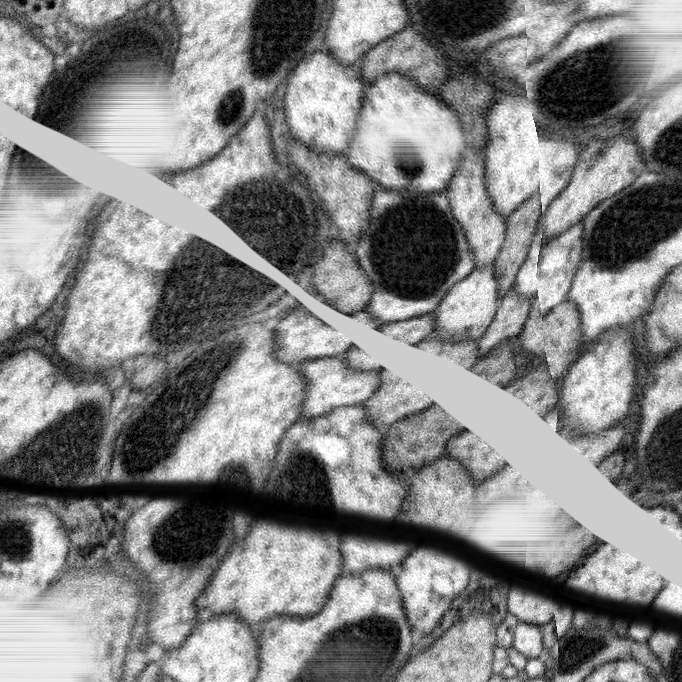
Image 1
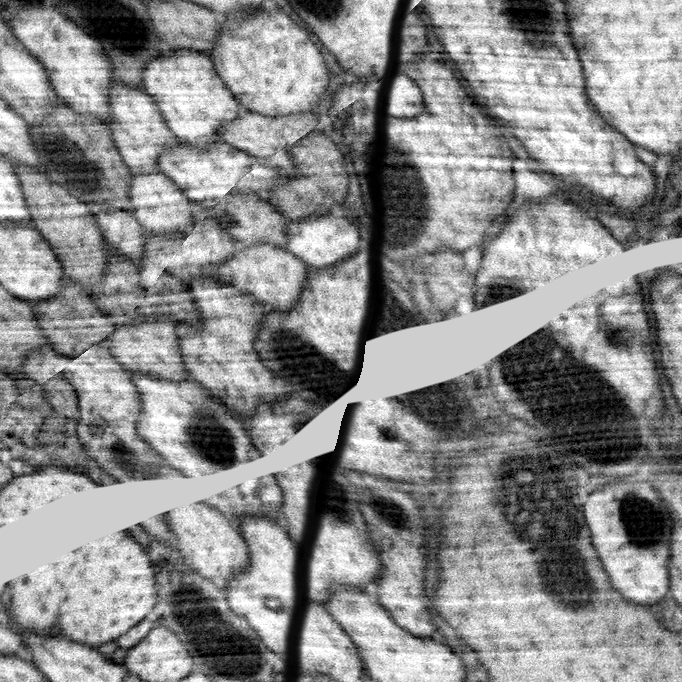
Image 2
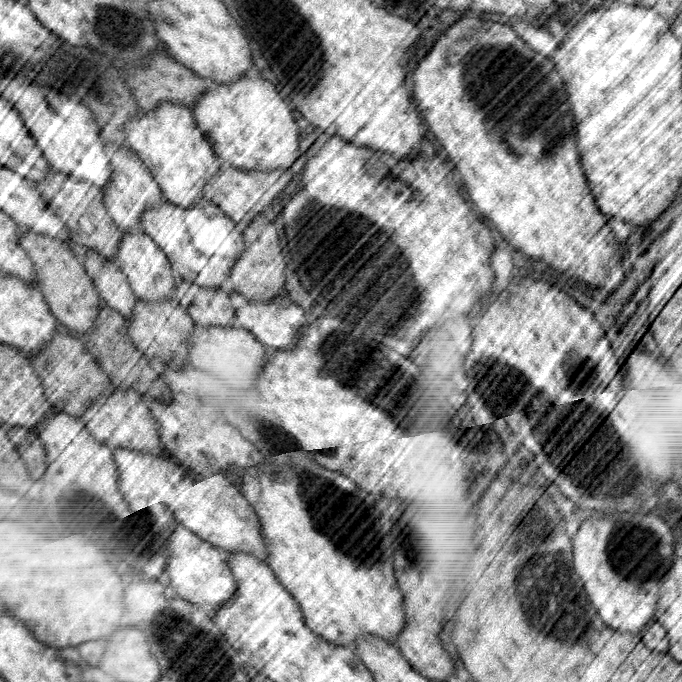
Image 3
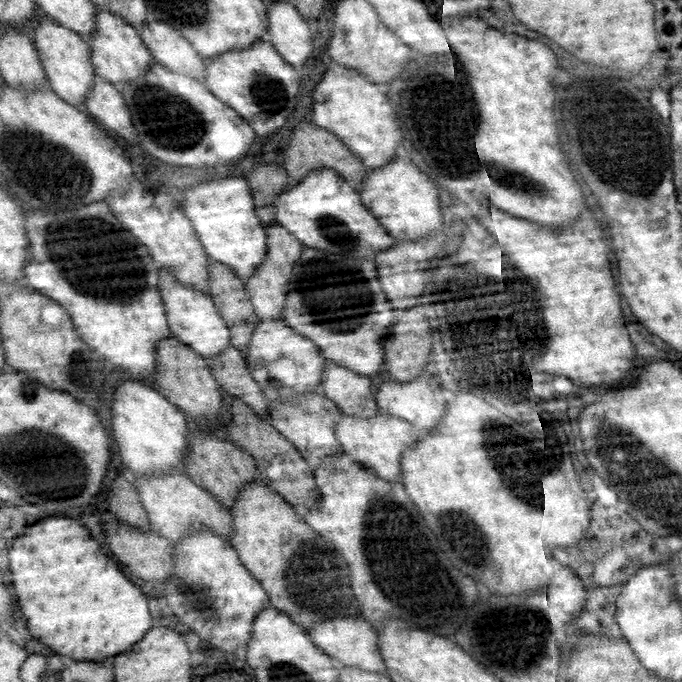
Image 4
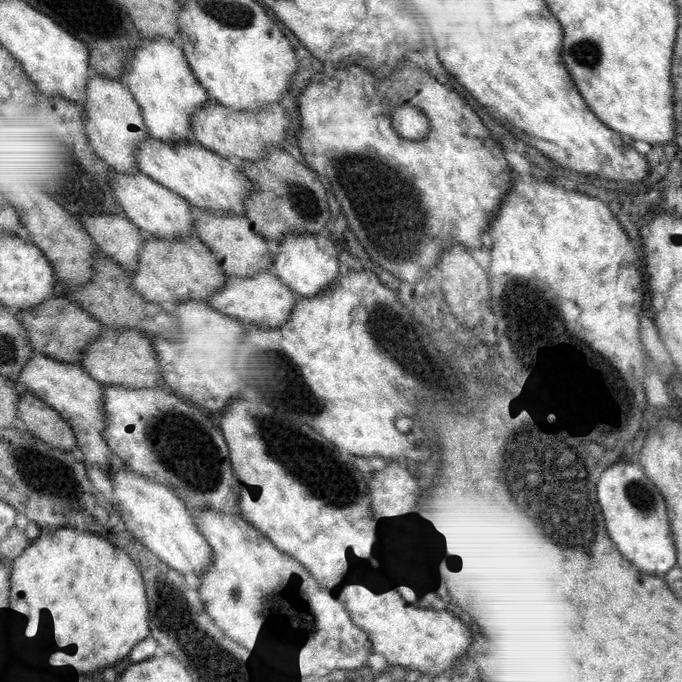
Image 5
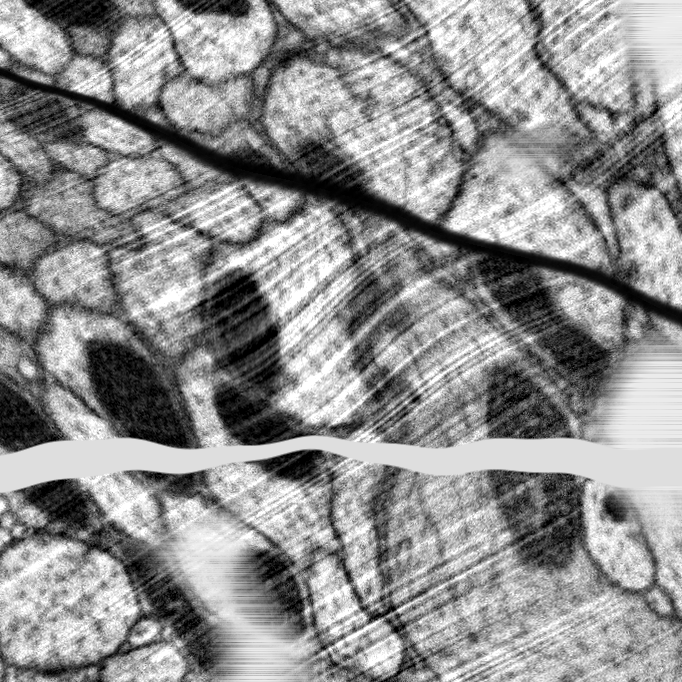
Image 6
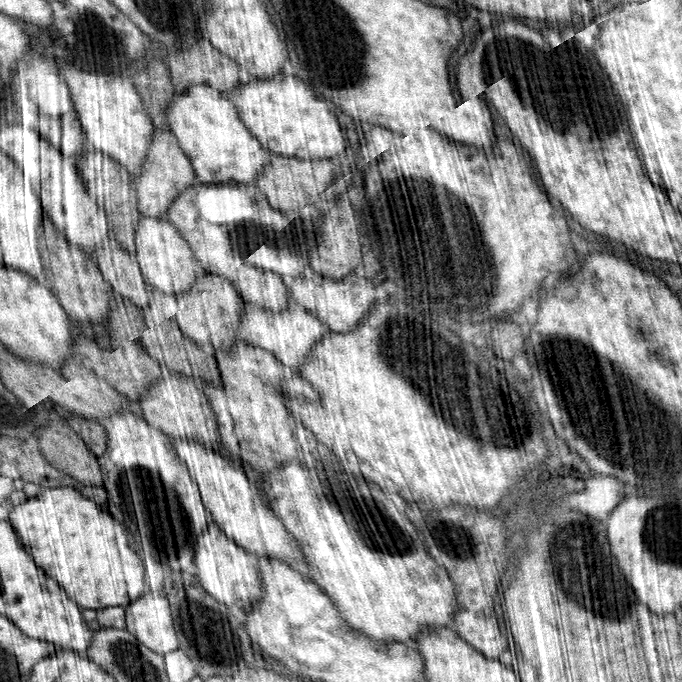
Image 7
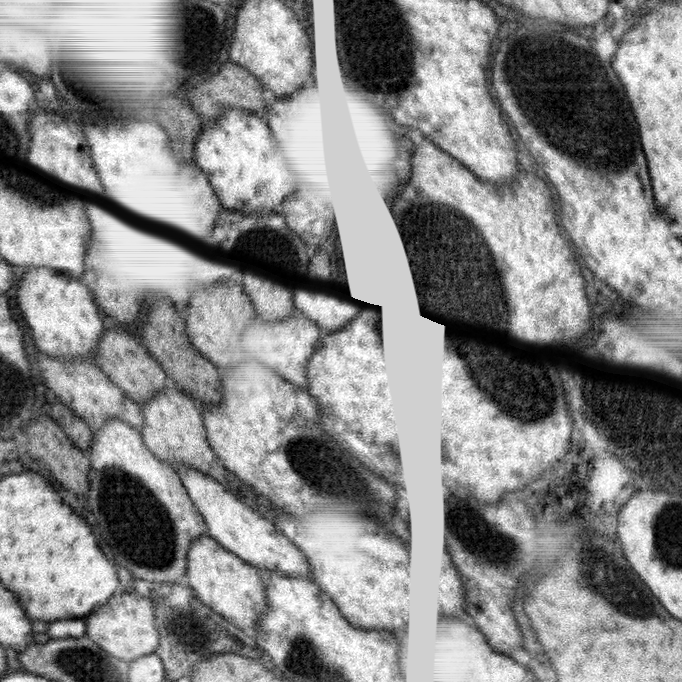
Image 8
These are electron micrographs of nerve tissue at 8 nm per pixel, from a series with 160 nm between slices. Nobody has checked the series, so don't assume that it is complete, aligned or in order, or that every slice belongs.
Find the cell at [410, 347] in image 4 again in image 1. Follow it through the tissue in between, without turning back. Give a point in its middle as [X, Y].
[340, 284]

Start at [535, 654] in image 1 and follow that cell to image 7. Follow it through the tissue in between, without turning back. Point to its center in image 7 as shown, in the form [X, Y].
[181, 669]

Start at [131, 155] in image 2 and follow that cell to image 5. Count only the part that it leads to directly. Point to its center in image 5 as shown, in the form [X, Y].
[116, 119]

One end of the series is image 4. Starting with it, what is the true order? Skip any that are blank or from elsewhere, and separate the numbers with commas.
4, 1, 8, 7, 3, 2, 5, 6

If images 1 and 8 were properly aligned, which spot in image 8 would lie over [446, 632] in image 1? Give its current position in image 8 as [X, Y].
[236, 652]

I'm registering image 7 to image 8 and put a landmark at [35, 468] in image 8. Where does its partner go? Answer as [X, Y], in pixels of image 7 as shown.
[68, 480]

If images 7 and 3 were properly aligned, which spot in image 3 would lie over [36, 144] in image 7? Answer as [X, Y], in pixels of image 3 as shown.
[27, 190]

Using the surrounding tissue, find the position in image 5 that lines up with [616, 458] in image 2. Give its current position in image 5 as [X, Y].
[626, 447]

